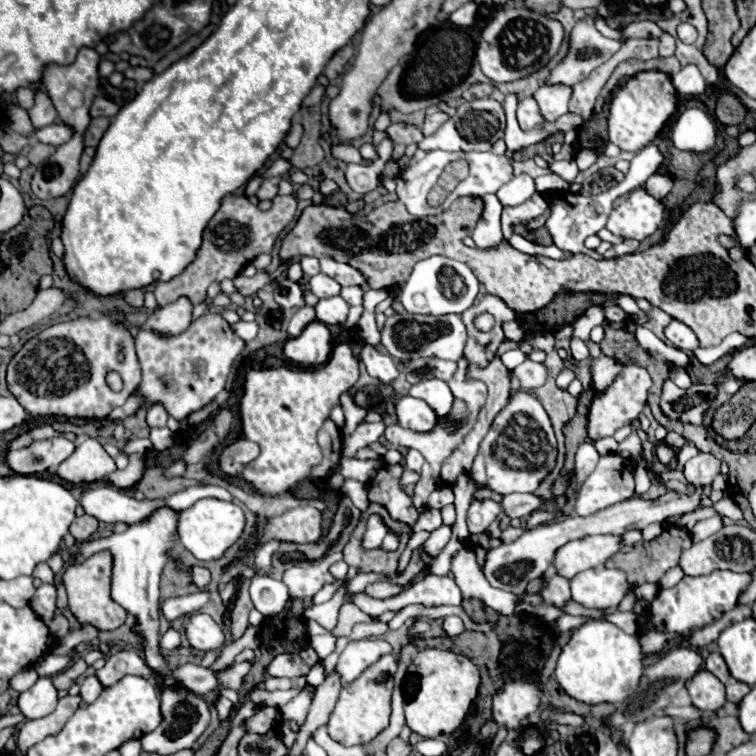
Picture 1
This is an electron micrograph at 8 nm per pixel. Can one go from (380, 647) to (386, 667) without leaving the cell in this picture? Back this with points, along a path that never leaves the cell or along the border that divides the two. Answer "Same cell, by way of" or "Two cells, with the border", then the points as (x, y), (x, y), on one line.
Two cells, with the border (343, 684), (355, 681), (360, 676), (360, 673), (363, 673), (370, 665), (379, 661), (380, 657), (393, 654)

